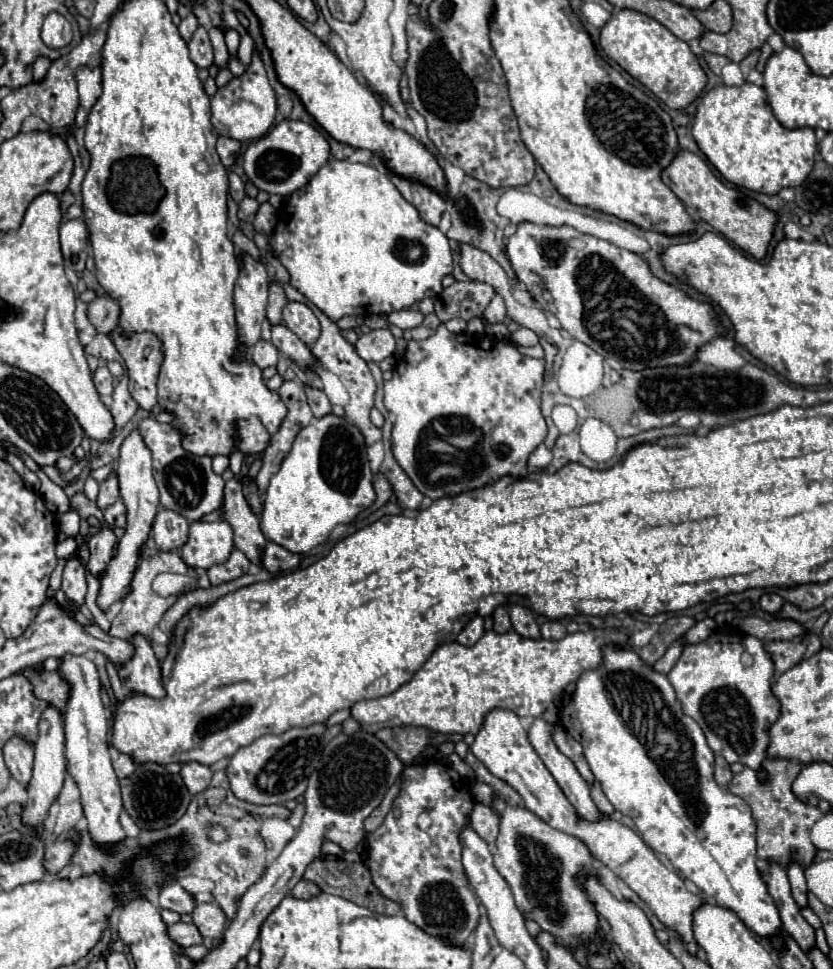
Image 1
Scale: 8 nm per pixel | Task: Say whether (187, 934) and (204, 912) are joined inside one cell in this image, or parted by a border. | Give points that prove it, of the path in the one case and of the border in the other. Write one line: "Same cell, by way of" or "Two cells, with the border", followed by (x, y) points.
Two cells, with the border (192, 923), (193, 925), (195, 925), (195, 927), (197, 927), (199, 933), (201, 933), (202, 936), (204, 936), (204, 940), (206, 942)

